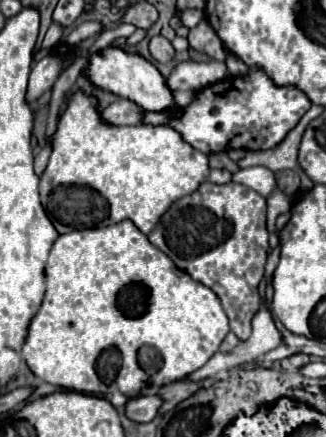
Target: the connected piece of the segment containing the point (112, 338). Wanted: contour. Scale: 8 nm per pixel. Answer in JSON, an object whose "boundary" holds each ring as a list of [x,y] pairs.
{"boundary":[[[123,220],[119,224],[113,226],[103,226],[103,228],[87,228],[87,230],[73,230],[69,234],[63,234],[55,240],[51,254],[47,258],[47,266],[45,266],[45,278],[47,278],[47,286],[45,286],[45,298],[43,304],[39,308],[39,312],[33,316],[29,328],[27,328],[27,338],[23,344],[23,358],[29,366],[29,370],[45,380],[51,382],[55,386],[67,388],[67,390],[79,390],[79,392],[87,392],[87,394],[103,394],[103,396],[111,396],[113,392],[121,392],[125,396],[139,396],[147,390],[157,390],[163,388],[167,384],[173,384],[177,380],[187,378],[191,372],[199,370],[203,364],[209,362],[209,358],[219,350],[219,344],[223,342],[223,338],[229,334],[229,318],[217,298],[217,294],[203,286],[201,282],[195,282],[187,272],[179,270],[171,258],[167,254],[163,254],[159,248],[155,248],[147,236],[131,222],[131,220]]]}

